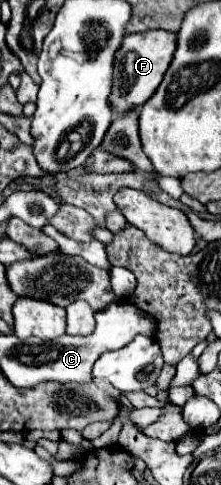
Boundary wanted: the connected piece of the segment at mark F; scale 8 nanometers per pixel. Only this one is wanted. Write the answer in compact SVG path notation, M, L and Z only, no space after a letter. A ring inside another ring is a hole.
M148 30L140 34L128 34L122 48L116 54L116 72L112 88L112 108L116 112L142 106L160 86L176 52L176 34L168 30Z

